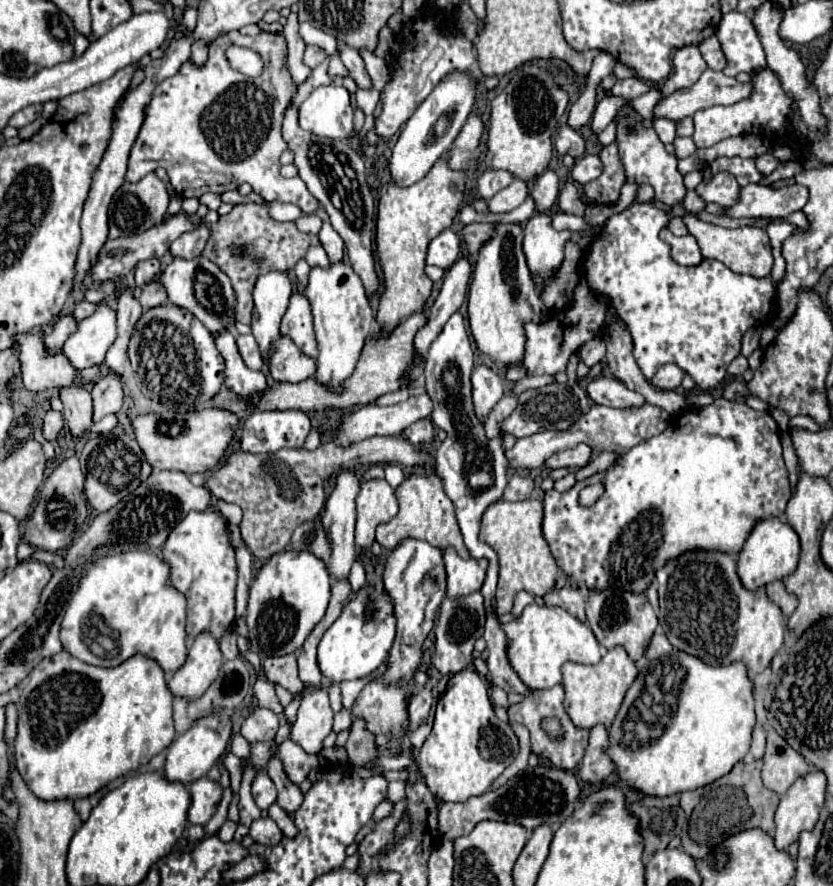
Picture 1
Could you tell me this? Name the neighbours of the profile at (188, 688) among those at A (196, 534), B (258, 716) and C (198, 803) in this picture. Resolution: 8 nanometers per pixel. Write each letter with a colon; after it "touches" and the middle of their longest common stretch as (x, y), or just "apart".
A: touches (202, 633)
B: apart
C: apart

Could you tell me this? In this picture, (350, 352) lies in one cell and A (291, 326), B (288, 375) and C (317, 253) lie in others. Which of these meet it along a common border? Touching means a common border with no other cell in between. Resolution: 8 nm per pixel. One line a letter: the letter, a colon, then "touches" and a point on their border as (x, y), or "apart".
A: touches (312, 323)
B: touches (316, 367)
C: touches (321, 266)

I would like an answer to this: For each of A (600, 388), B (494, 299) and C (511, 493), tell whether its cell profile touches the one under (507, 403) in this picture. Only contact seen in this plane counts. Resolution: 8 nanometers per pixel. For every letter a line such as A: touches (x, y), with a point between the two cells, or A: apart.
A: apart
B: apart
C: apart

